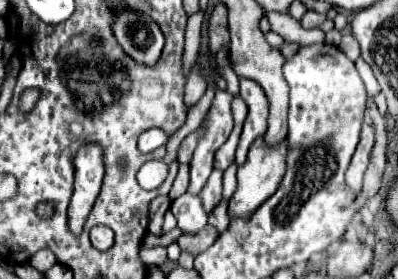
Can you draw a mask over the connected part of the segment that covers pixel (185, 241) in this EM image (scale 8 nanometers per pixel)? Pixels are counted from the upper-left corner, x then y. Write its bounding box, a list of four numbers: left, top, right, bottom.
[176,226,218,256]

